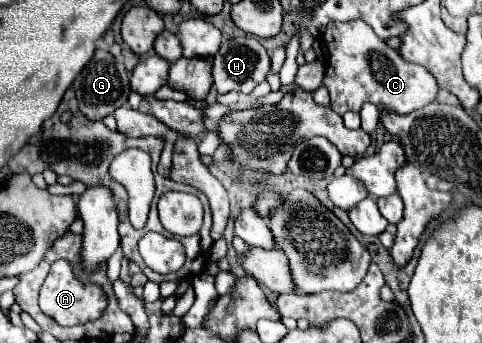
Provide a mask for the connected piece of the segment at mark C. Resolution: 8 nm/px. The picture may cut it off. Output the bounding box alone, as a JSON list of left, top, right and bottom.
[323,20,439,114]

